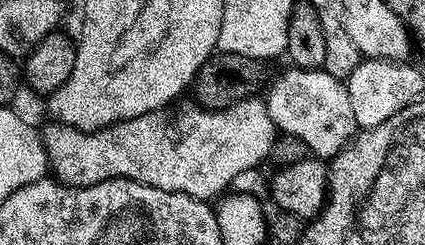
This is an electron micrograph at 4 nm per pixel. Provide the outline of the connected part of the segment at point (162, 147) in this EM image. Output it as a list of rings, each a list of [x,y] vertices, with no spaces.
[[[261,98],[242,99],[222,111],[207,111],[197,105],[178,106],[144,113],[135,119],[123,119],[102,131],[80,131],[76,127],[53,125],[44,131],[46,156],[50,159],[49,170],[53,178],[67,187],[91,187],[109,179],[131,179],[156,189],[183,191],[194,199],[214,201],[234,180],[252,172],[250,170],[257,163],[267,162],[276,128]]]

